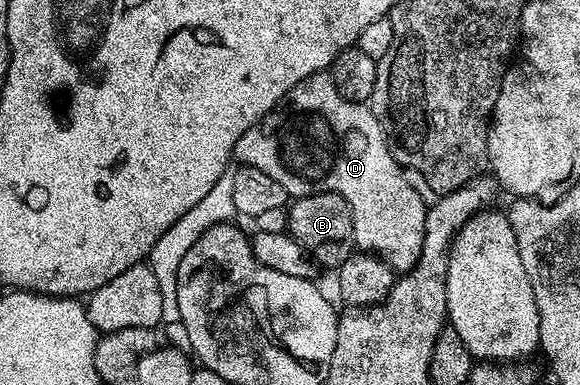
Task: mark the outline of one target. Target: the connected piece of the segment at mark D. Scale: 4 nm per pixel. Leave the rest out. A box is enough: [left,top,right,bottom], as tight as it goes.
[234,71,428,274]

